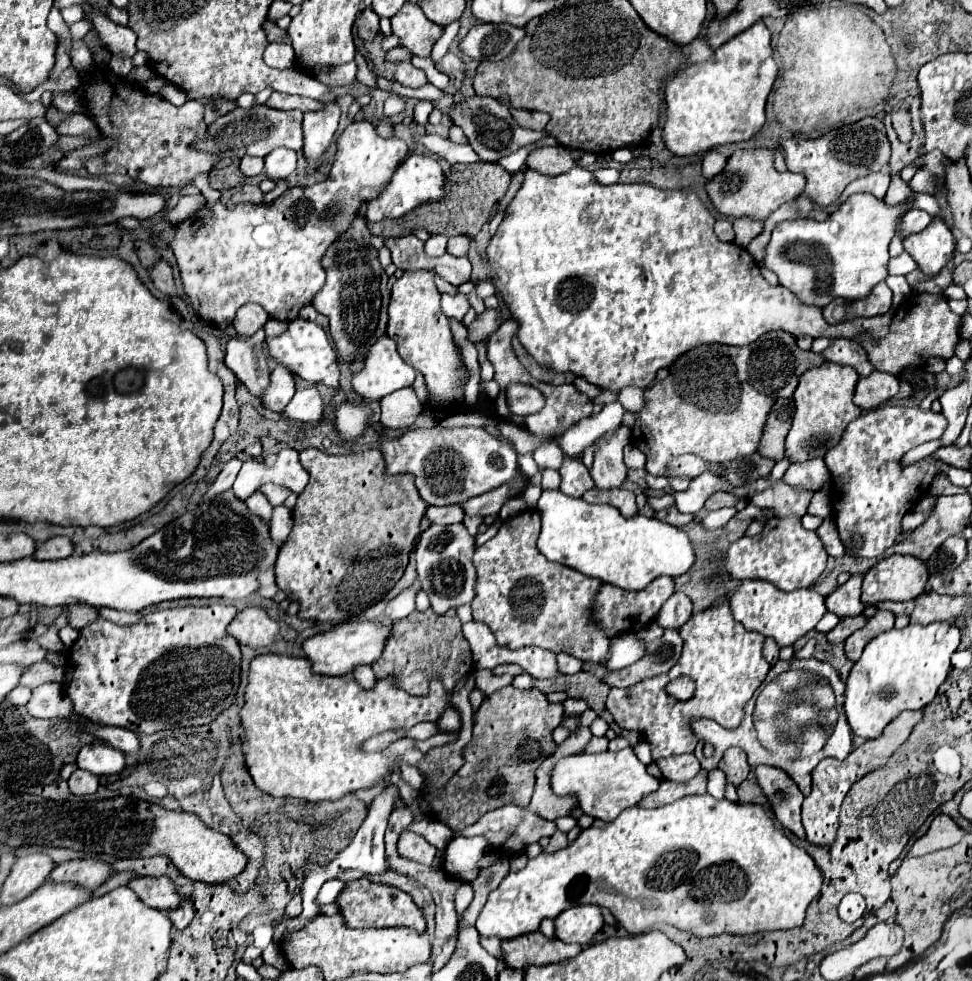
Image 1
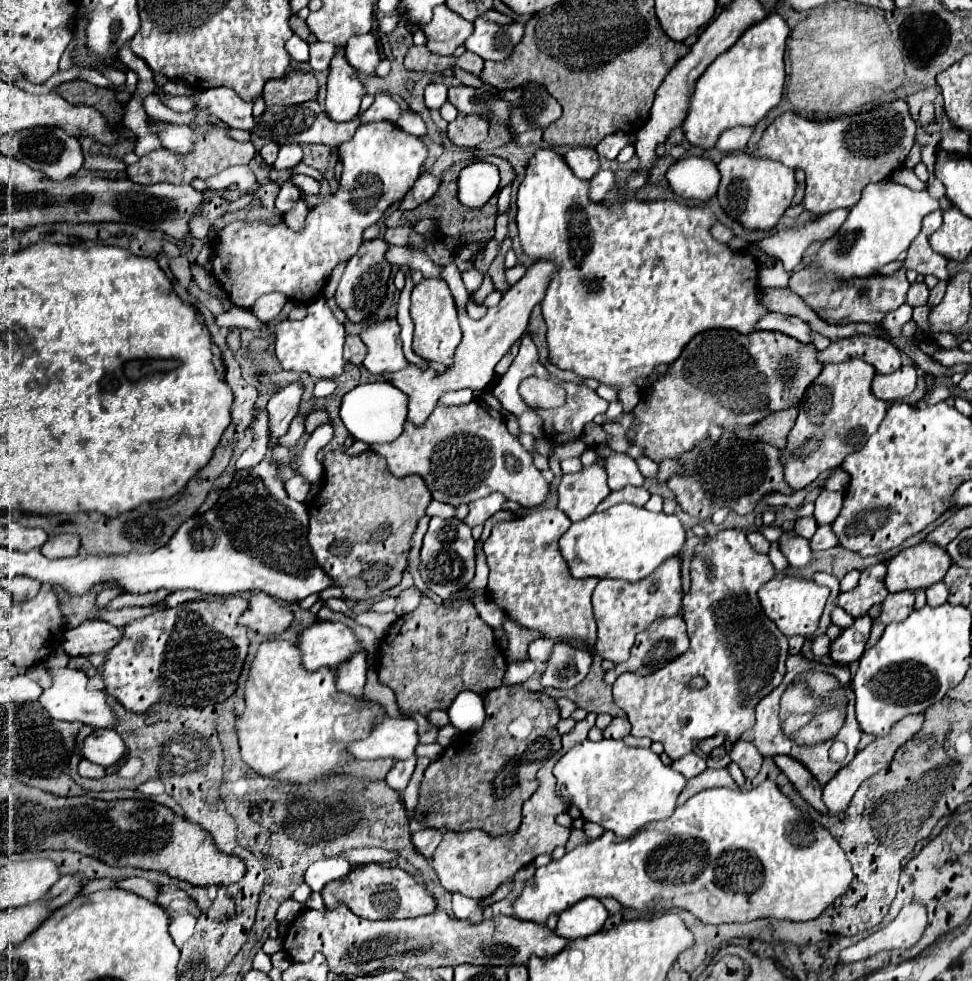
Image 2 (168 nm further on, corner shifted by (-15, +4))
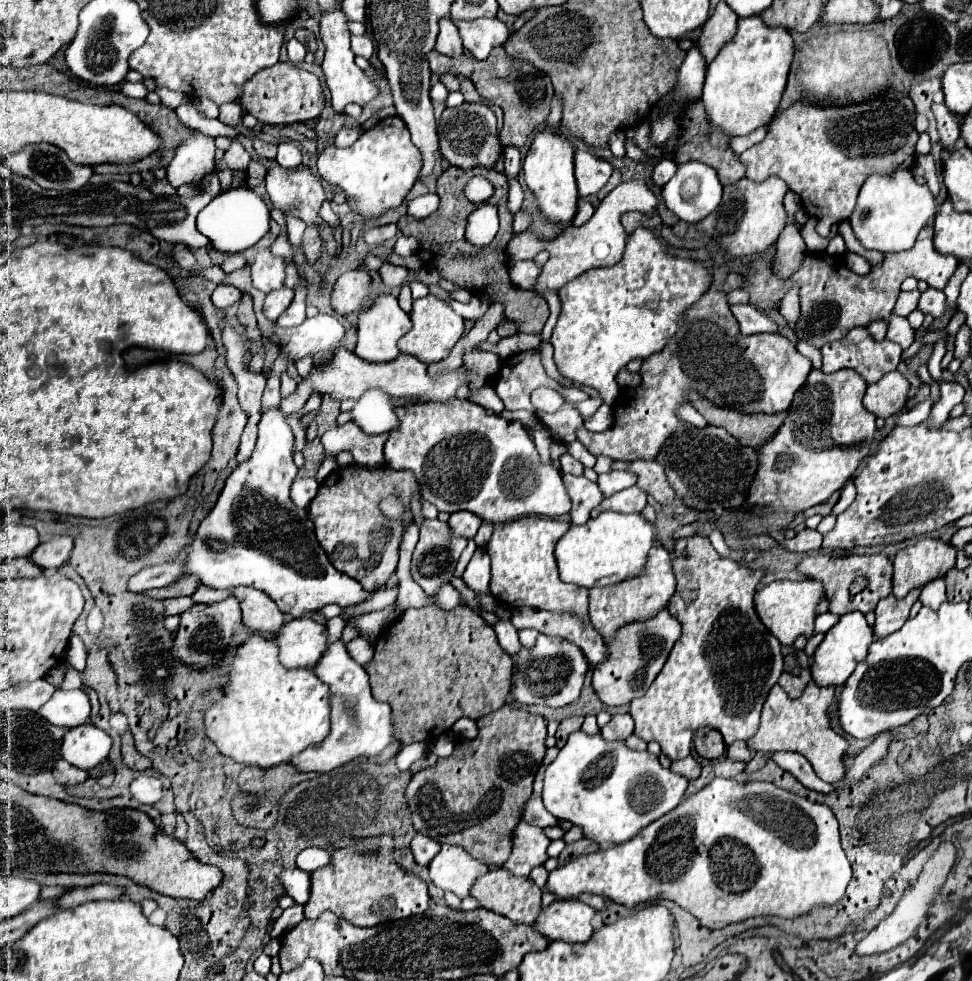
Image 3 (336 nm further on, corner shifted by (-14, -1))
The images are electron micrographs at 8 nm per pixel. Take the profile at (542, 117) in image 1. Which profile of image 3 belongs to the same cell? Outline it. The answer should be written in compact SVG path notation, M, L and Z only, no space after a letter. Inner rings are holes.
M503 46L495 48L487 60L475 60L473 56L467 56L467 54L451 58L451 56L443 56L433 50L433 52L429 52L429 64L431 64L431 72L435 72L435 74L451 72L455 76L469 78L485 100L489 100L491 104L495 104L503 110L505 122L499 132L499 140L503 146L523 148L529 134L535 128L539 128L545 122L545 118L549 116L551 96L553 96L553 86L551 86L549 76L545 72L537 70L527 60L515 60L515 58L507 56Z

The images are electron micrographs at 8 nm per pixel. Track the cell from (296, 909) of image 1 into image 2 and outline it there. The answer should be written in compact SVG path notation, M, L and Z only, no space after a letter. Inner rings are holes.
M288 899L288 901L284 901L284 903L280 905L280 909L278 909L278 913L276 913L276 919L278 919L278 921L292 921L292 919L294 919L296 915L300 915L304 909L306 909L304 903L298 903L298 901L294 901L294 899Z

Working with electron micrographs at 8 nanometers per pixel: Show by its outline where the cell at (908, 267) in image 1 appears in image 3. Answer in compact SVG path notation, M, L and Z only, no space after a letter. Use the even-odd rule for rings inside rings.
M845 252L845 260L847 260L847 266L849 266L853 272L861 274L861 276L869 274L869 270L871 270L871 264L869 264L869 262L867 262L863 256L859 256L859 254Z

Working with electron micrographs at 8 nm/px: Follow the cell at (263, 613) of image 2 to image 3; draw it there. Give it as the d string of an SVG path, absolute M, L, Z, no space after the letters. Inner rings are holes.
M239 586L233 590L233 596L239 600L243 624L253 632L275 634L283 626L283 614L265 592Z

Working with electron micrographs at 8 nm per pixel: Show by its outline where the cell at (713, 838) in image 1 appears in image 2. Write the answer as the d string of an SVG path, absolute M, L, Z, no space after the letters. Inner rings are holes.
M764 781L762 785L750 789L750 791L742 791L742 789L708 789L708 791L700 791L694 797L690 797L684 805L676 807L674 813L664 819L664 821L654 821L644 825L640 831L636 831L632 837L622 839L618 835L614 835L612 831L604 831L602 837L588 841L584 845L578 845L576 849L572 849L570 853L566 853L562 859L550 861L544 867L538 867L534 873L534 879L528 881L522 889L522 893L512 901L514 907L514 917L522 919L522 921L536 921L536 923L546 923L548 917L552 913L562 913L568 907L572 907L574 903L582 901L584 897L614 897L622 907L626 909L634 909L640 913L664 913L670 909L682 909L682 911L690 911L692 915L696 915L700 921L708 923L708 925L724 925L724 923L748 923L754 919L766 919L766 917L774 917L774 919L788 919L788 921L810 921L816 919L838 895L842 895L848 885L852 881L852 869L850 863L844 855L844 851L840 849L840 845L836 843L836 839L818 823L810 823L802 817L802 811L796 809L776 787L774 781Z

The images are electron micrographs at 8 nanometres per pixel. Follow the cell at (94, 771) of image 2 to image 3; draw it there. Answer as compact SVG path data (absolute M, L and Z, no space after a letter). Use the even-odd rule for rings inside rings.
M57 760L55 768L53 768L53 776L61 786L77 786L77 784L83 784L89 778L85 770L79 770L65 760Z

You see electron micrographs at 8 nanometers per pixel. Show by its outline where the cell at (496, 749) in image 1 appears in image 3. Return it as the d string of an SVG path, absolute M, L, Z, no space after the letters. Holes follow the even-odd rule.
M505 704L497 712L483 716L477 722L477 728L479 728L479 736L475 740L467 740L467 738L457 740L455 750L449 758L439 758L435 766L413 774L407 786L407 802L413 812L413 826L417 832L427 834L441 844L461 846L473 858L485 864L501 866L511 854L511 832L521 820L523 804L531 796L535 772L545 756L547 722L543 716L529 714L525 710L517 710Z

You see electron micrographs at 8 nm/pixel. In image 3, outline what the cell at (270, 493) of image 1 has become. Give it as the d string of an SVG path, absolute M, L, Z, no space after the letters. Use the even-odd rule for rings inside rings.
M297 478L291 486L291 500L295 502L295 506L307 508L315 498L317 490L319 490L319 484L315 478Z

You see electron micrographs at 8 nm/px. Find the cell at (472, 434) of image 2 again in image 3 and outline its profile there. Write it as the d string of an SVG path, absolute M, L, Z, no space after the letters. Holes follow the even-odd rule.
M447 400L447 404L409 404L395 408L399 428L389 434L385 444L387 466L393 470L411 470L419 482L421 498L435 504L439 512L467 510L477 514L487 524L511 522L529 514L537 516L563 516L571 510L571 500L561 482L561 472L553 464L543 464L533 438L519 422L505 420L497 414L487 414L485 408L465 402Z

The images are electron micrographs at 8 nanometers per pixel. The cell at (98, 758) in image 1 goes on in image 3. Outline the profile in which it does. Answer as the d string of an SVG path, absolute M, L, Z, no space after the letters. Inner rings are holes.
M81 724L65 732L61 758L81 770L91 770L107 758L109 750L111 738L107 732L103 732L95 724Z

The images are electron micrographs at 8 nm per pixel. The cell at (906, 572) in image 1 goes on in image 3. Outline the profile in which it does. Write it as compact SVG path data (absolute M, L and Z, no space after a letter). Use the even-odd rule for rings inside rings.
M921 538L899 550L893 560L893 594L905 598L909 590L921 588L955 568L955 552L955 546L941 538Z

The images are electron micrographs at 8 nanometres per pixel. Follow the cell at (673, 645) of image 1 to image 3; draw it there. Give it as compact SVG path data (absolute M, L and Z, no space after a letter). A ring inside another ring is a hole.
M667 608L659 610L651 620L631 622L619 628L619 632L615 632L615 636L611 636L611 640L605 642L609 652L607 660L599 662L599 666L595 666L593 670L593 690L599 696L599 700L609 706L621 706L629 704L633 698L643 696L643 692L647 692L649 684L661 672L679 636L681 624L669 614Z

